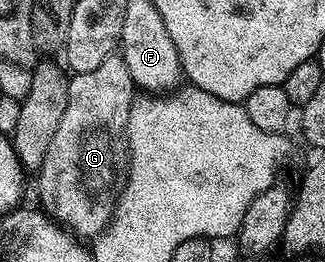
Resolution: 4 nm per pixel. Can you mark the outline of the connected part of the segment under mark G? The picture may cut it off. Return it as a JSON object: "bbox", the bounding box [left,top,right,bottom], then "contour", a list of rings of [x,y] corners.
{"bbox":[35,53,135,240],"contour":[[[120,53],[109,54],[107,60],[99,64],[99,68],[73,74],[69,79],[67,109],[63,112],[63,120],[59,120],[59,129],[51,139],[35,178],[44,213],[66,229],[72,230],[82,240],[96,239],[112,217],[113,207],[123,186],[123,175],[127,170],[127,131],[134,101],[135,87],[131,72],[127,72],[127,64],[121,59]]]}

